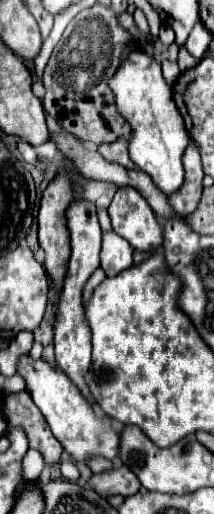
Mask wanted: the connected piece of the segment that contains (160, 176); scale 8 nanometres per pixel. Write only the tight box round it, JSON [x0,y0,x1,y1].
[109,50,189,196]

